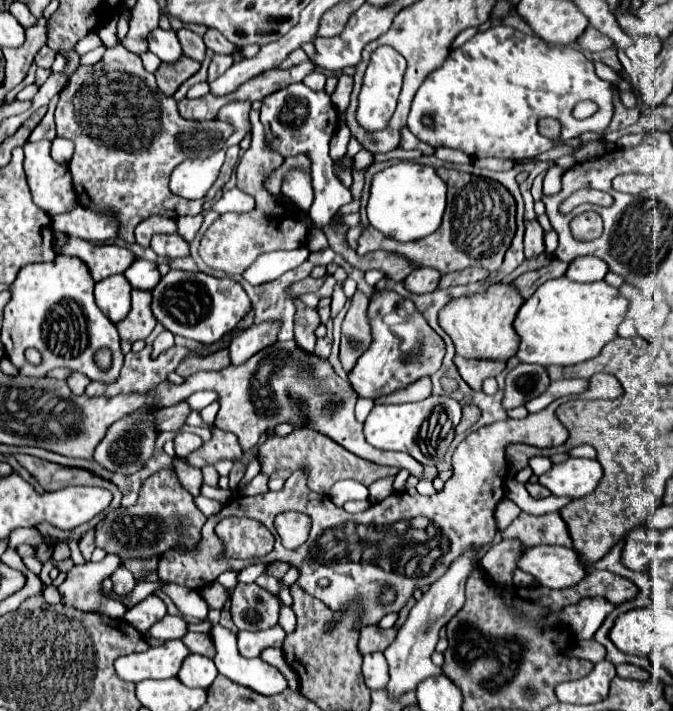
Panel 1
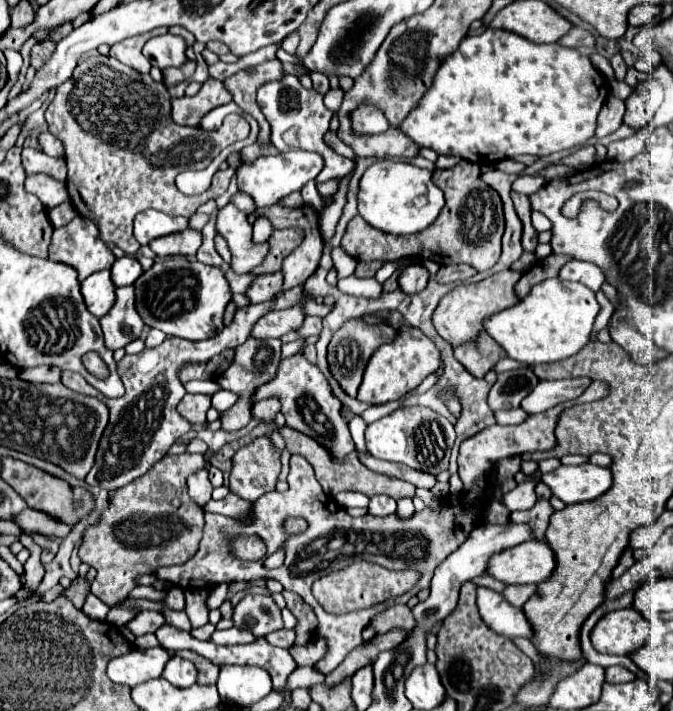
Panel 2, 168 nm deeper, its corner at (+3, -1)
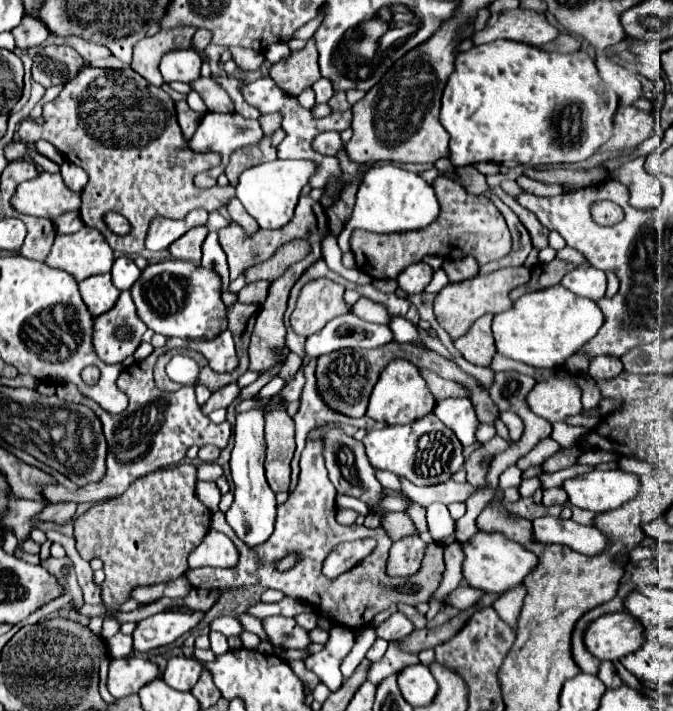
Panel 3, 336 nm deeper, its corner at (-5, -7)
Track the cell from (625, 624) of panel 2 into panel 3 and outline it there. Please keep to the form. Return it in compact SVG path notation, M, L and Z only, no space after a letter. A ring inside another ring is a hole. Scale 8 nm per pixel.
M628 612L604 614L584 630L584 646L598 660L620 660L644 642L644 628Z

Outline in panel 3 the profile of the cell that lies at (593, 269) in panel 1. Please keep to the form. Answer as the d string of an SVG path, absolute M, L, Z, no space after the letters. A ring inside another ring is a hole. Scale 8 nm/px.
M574 268L562 278L562 286L578 296L598 302L606 292L606 274L598 268Z

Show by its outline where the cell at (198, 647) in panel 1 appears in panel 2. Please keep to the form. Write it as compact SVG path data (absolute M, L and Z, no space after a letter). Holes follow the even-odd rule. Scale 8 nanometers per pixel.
M178 650L176 652L180 658L188 658L190 662L196 664L198 668L198 684L214 684L218 680L218 672L220 668L216 664L212 664L208 658L202 658L200 654L194 654L192 650Z

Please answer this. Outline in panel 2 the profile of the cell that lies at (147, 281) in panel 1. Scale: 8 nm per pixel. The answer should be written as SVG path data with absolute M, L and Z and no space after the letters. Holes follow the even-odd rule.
M124 256L114 262L112 280L116 286L130 286L130 284L134 284L134 280L138 280L142 276L142 272L144 272L144 268L140 266L140 262L134 256Z

